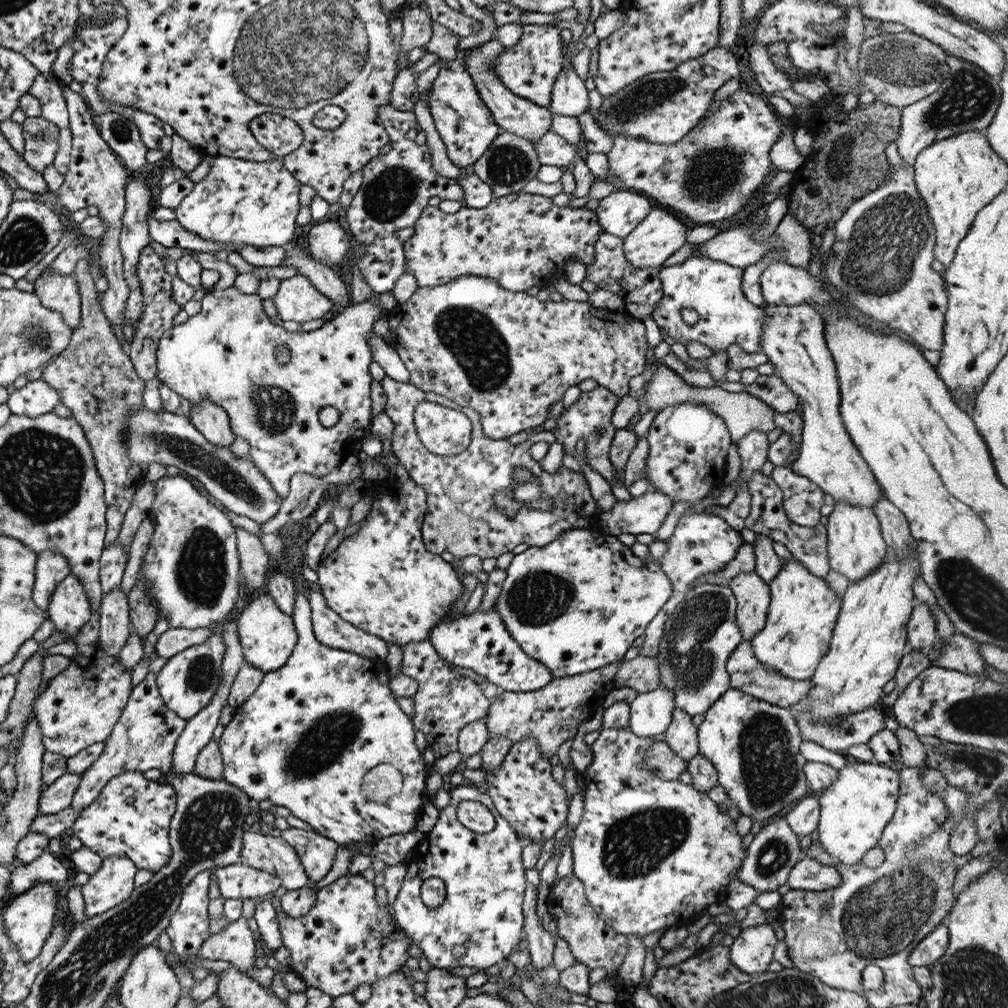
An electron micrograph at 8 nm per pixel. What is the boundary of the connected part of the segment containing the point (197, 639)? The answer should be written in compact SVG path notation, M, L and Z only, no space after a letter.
M171 628L158 637L158 641L154 645L155 653L168 660L171 656L190 646L208 641L210 633L212 633L210 628L198 628L198 630Z

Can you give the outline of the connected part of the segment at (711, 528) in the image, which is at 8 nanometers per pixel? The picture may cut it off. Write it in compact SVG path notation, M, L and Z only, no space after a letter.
M704 512L683 514L672 537L666 542L669 544L668 551L657 562L659 568L670 580L672 595L644 632L645 641L639 650L642 656L657 656L660 639L664 634L664 624L668 617L675 612L676 606L681 600L688 596L694 582L700 580L704 574L718 574L724 566L728 566L734 560L738 550L744 544L739 531L734 530L721 516Z

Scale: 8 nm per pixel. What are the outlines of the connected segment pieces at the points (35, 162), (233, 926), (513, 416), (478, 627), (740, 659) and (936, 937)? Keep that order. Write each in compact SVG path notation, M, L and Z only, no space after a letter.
M42 117L26 118L22 127L25 138L23 160L30 168L42 173L53 165L58 151L58 128Z
M247 919L229 921L227 927L217 935L210 935L197 956L206 960L227 960L240 972L270 989L274 970L269 967L261 970L254 965L256 940L248 927Z
M459 276L446 284L438 286L418 286L413 295L404 303L398 303L386 310L389 335L388 344L398 353L406 370L410 373L410 384L424 392L435 392L459 403L462 406L473 408L481 418L481 427L486 436L492 440L508 439L513 434L534 429L546 419L548 408L554 402L561 400L570 386L600 385L606 387L616 396L623 397L630 393L630 380L642 374L646 363L646 329L642 320L629 316L626 312L616 312L608 308L593 306L589 301L576 302L575 300L542 302L538 296L528 295L525 292L510 292L496 280L486 276Z
M480 607L472 614L447 614L430 632L430 642L442 659L452 662L460 668L473 670L480 676L490 679L499 690L507 692L531 692L544 688L552 679L552 671L528 656L516 644L516 640L506 632L502 618L498 618L496 607L482 612Z
M742 642L731 652L726 663L726 670L728 671L732 688L740 690L744 694L750 694L756 700L764 700L768 704L774 704L786 709L806 699L812 685L810 679L794 680L782 676L780 671L765 667L765 664L762 664L755 655L751 642Z
M940 923L926 938L923 938L910 953L908 962L912 966L931 967L944 956L949 943L949 928Z

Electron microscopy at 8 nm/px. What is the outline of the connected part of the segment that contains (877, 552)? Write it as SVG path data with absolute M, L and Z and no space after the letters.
M836 503L827 517L827 551L830 570L846 576L849 584L874 574L888 558L887 544L883 539L880 521L872 507Z

